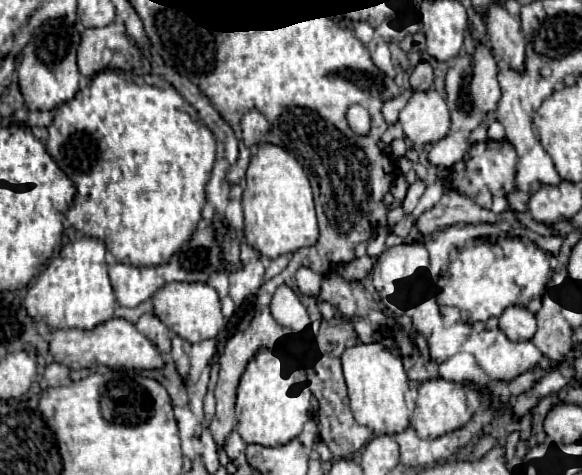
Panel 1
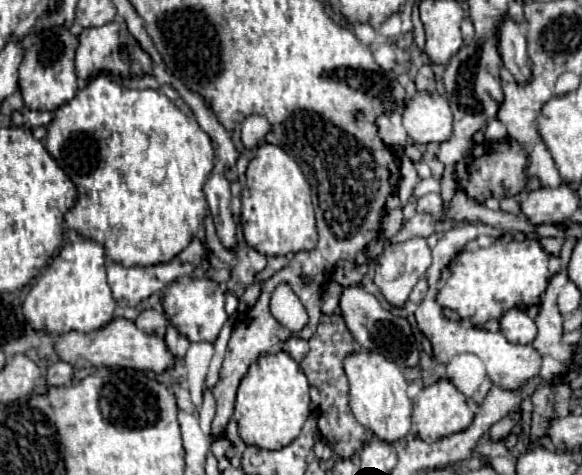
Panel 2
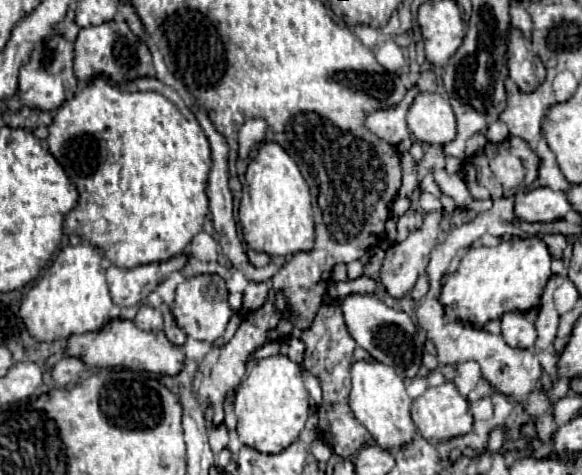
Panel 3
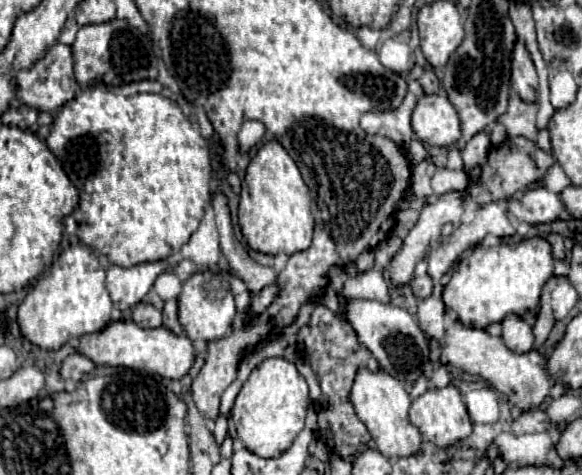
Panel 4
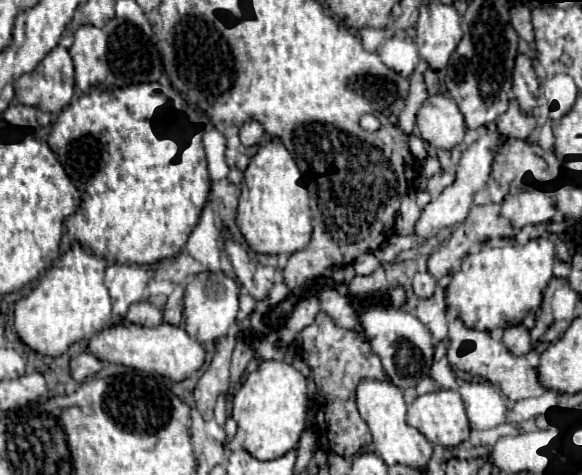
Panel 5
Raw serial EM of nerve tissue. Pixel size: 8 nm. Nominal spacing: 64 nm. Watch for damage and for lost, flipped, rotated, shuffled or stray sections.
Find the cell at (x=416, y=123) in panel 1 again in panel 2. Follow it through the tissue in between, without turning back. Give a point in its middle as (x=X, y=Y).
(x=428, y=120)

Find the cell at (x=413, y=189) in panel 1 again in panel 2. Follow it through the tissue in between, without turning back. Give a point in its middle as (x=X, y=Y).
(x=431, y=185)

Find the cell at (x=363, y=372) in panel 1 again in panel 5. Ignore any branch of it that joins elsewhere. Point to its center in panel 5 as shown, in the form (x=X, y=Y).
(x=382, y=404)

